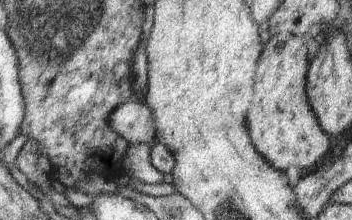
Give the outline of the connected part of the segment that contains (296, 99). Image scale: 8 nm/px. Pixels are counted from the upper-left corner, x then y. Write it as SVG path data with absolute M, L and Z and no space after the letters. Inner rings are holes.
M289 33L271 37L269 43L264 45L264 52L258 61L255 85L257 97L253 99L253 109L249 109L249 131L253 133L253 143L257 145L257 149L261 149L261 155L269 157L269 161L273 161L277 169L287 169L289 165L309 169L322 159L331 147L327 133L321 129L315 111L308 103L310 65L310 50L306 41L303 37Z

